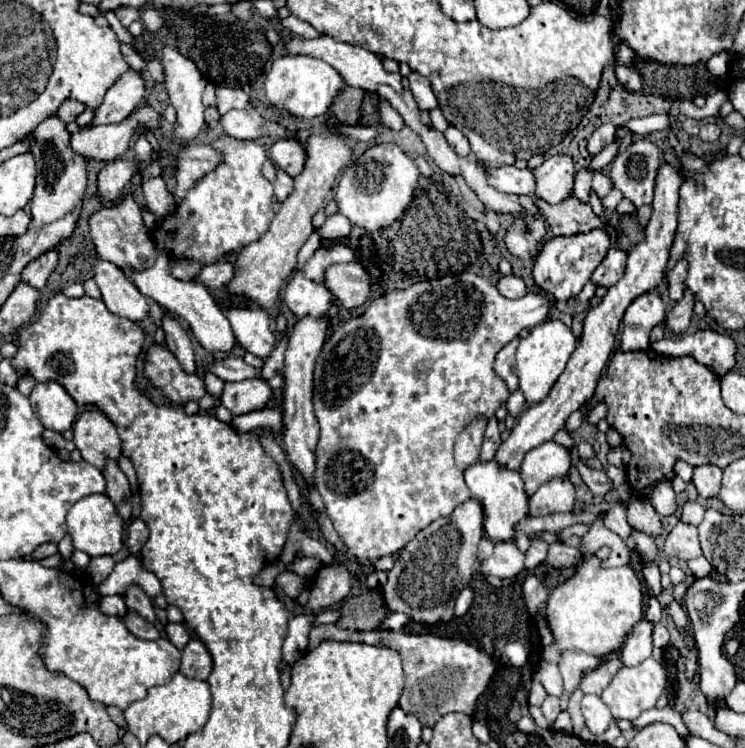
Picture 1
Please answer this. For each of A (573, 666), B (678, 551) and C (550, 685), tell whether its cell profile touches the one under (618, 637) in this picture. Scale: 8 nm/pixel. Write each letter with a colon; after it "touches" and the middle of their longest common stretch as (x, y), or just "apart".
A: touches (578, 650)
B: apart
C: touches (549, 662)

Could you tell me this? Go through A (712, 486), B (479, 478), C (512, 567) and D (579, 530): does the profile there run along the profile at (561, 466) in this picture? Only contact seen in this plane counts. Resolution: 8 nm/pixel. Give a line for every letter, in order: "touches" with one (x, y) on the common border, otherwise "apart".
A: apart
B: touches (523, 484)
C: apart
D: apart

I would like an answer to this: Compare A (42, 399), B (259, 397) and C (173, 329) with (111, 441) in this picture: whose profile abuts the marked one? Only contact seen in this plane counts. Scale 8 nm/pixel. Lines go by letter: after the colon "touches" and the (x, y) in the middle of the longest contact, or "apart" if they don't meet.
A: touches (75, 420)
B: apart
C: apart

